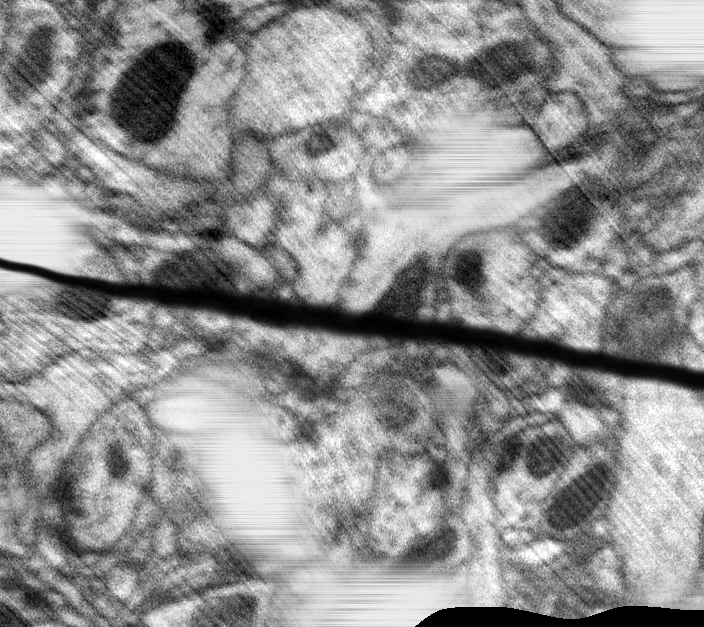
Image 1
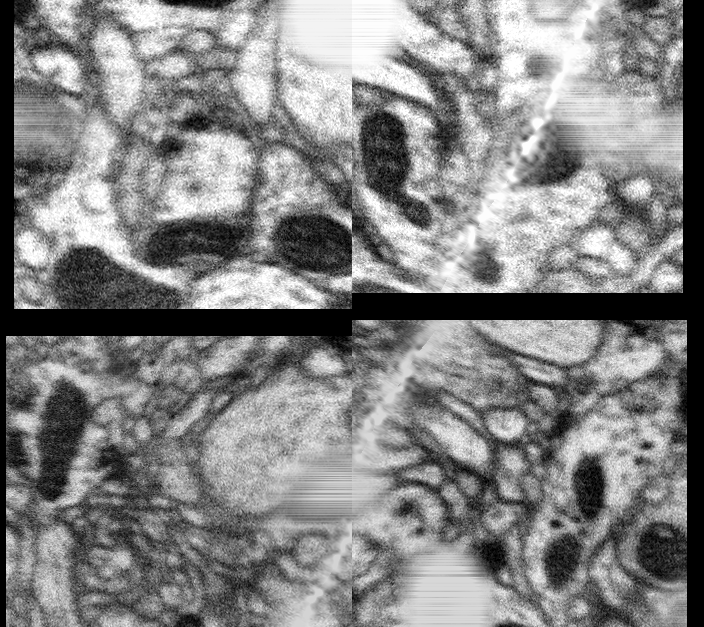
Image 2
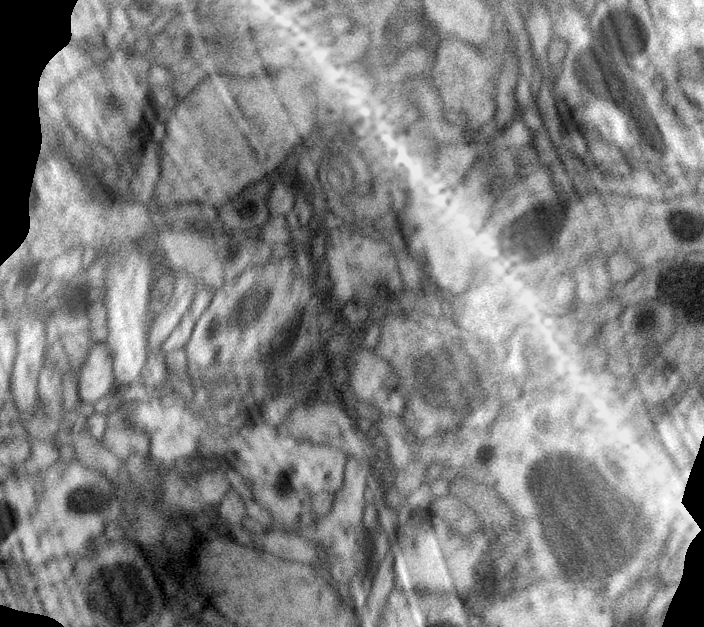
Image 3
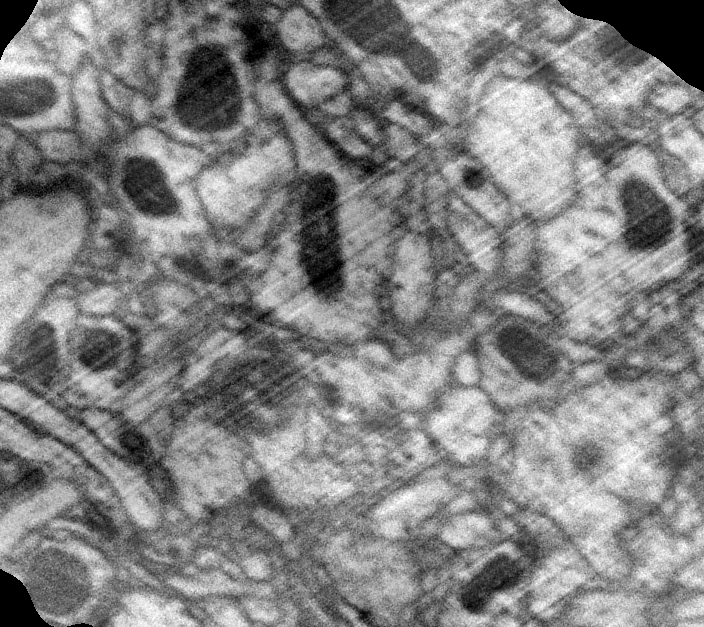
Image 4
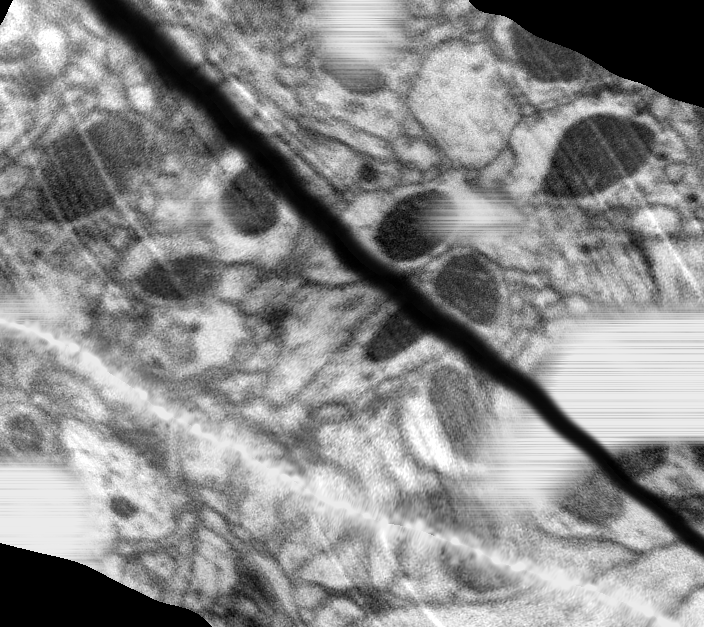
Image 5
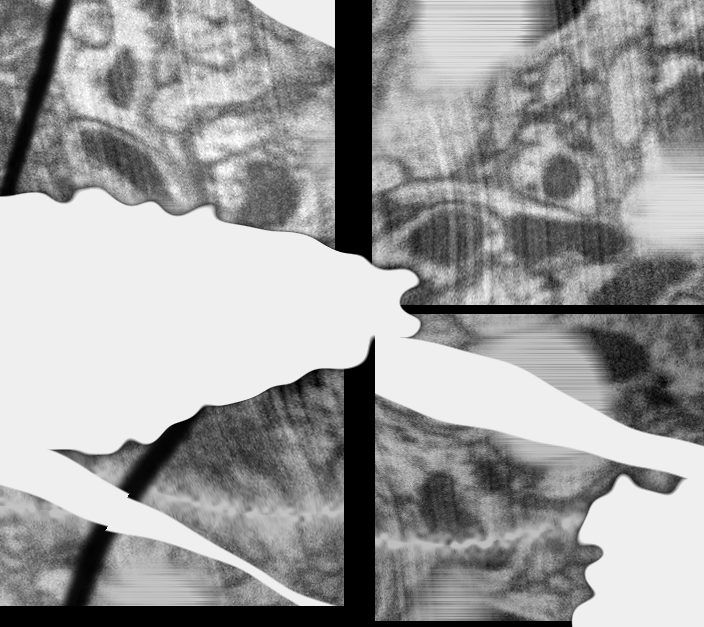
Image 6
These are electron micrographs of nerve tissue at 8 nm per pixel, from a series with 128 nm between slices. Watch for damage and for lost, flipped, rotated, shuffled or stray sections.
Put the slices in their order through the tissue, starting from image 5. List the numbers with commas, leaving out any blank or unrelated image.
5, 1, 4, 6, 2, 3

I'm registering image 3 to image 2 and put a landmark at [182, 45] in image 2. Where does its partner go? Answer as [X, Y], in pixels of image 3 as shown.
[338, 494]

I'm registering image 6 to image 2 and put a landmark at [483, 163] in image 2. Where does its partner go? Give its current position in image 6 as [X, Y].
[181, 190]

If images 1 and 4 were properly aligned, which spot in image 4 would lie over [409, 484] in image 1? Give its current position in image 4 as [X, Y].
[210, 439]

